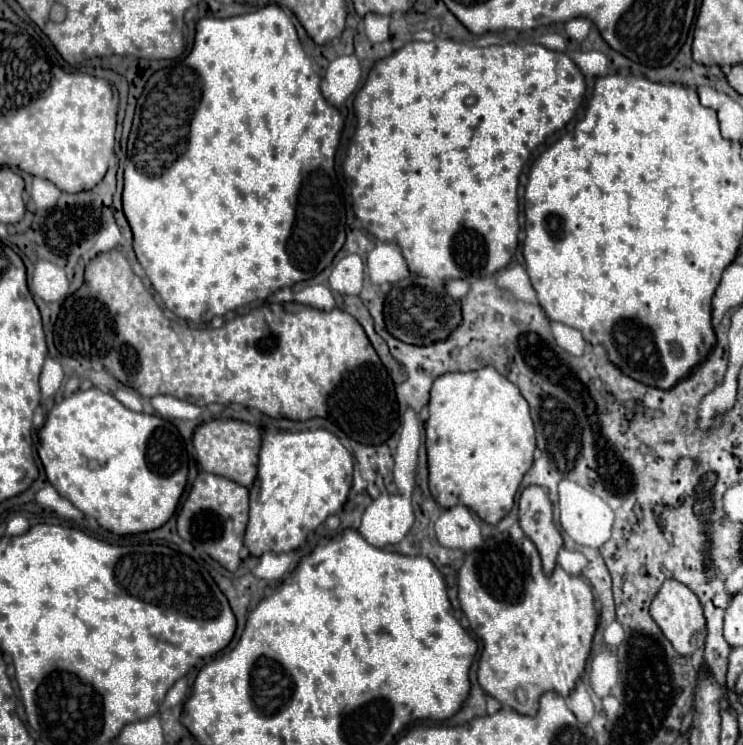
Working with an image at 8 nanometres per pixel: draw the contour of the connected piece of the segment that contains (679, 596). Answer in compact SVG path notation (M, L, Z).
M666 579L664 585L660 587L656 599L652 601L650 615L656 621L656 625L662 629L664 637L672 643L672 647L680 655L694 655L696 651L700 651L704 647L706 635L708 635L704 609L702 609L700 599L694 595L694 591L688 589L684 583L676 581L676 579Z

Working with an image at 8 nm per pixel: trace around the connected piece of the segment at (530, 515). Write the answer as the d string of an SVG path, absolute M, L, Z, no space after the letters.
M526 487L518 501L518 521L524 535L536 545L544 573L550 575L556 567L558 551L562 549L562 535L552 521L552 503L542 487Z

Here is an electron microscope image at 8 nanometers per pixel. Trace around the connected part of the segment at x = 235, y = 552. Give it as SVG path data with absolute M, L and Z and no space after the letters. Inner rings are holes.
M200 473L178 515L178 533L196 549L208 553L224 569L240 567L240 549L248 525L248 489L212 473Z

